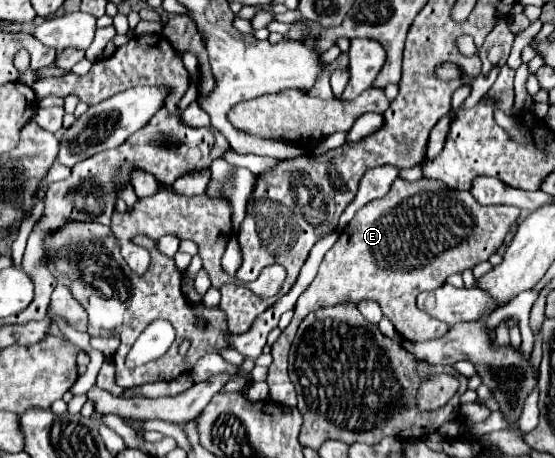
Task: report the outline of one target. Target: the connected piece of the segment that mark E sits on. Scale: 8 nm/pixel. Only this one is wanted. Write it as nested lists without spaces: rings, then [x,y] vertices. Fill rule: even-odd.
[[[396,179],[388,195],[370,201],[354,215],[334,247],[324,255],[314,281],[298,297],[290,325],[272,345],[274,361],[268,373],[270,397],[282,405],[296,405],[296,391],[288,377],[288,351],[302,319],[320,307],[374,299],[404,339],[430,341],[444,337],[450,327],[416,307],[418,293],[436,289],[444,285],[448,275],[462,273],[486,261],[504,243],[518,215],[518,207],[484,207],[470,191],[448,189],[436,179],[420,179],[416,183]]]

